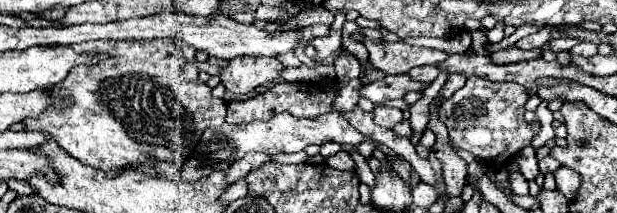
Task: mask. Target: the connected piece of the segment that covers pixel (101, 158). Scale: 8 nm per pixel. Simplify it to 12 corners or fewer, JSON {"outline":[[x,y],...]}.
{"outline":[[174,40],[104,54],[22,120],[110,174],[188,158],[224,100]]}

